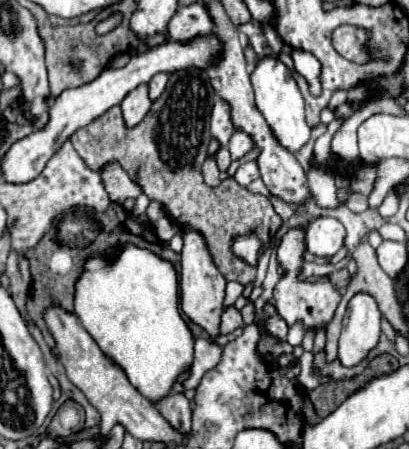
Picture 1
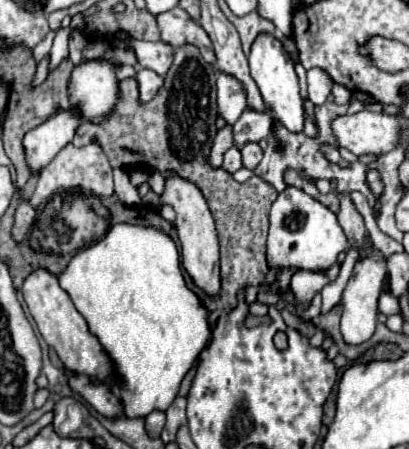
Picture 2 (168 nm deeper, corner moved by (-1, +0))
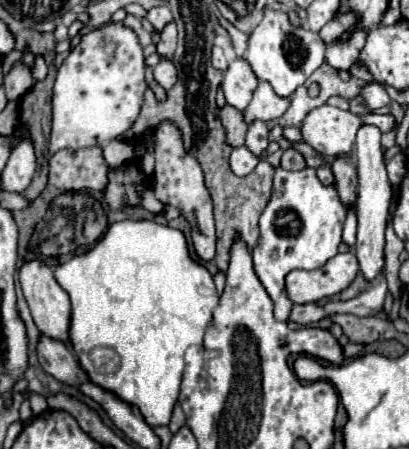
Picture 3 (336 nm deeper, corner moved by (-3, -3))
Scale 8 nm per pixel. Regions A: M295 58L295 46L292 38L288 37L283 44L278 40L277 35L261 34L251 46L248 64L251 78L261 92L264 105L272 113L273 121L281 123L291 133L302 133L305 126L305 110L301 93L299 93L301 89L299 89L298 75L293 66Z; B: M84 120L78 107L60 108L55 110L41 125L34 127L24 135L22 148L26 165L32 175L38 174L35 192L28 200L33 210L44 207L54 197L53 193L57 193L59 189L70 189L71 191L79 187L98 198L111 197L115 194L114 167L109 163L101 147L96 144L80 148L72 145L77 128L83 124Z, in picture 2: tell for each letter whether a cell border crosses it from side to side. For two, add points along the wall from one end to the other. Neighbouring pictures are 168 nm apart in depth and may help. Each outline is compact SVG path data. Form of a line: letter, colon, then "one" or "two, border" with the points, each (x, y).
A: one
B: two, border (71, 144), (67, 144), (39, 174)

